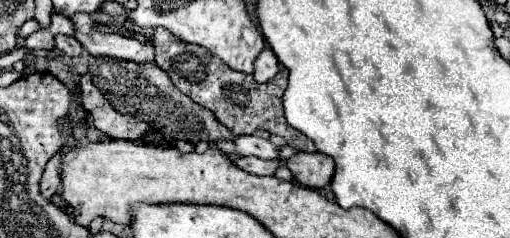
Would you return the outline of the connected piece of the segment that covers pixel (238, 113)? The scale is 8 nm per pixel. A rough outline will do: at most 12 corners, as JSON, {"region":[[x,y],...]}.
{"region":[[155,28],[155,64],[233,134],[267,130],[317,152],[283,116],[285,68],[267,84]]}

